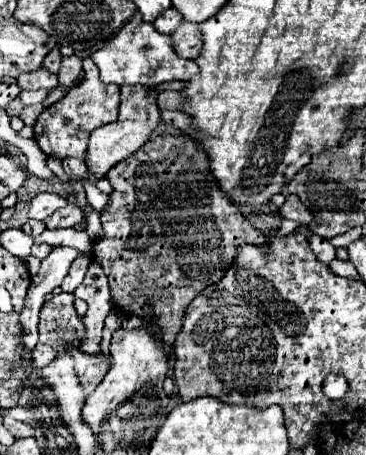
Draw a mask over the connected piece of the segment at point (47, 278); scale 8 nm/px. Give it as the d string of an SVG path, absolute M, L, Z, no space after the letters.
M51 247L49 255L41 261L41 269L31 281L25 307L19 317L25 331L25 337L23 337L25 349L33 351L33 347L37 345L39 309L45 303L47 293L51 293L55 287L63 283L63 277L69 273L69 267L77 257L79 257L79 251L73 247Z

